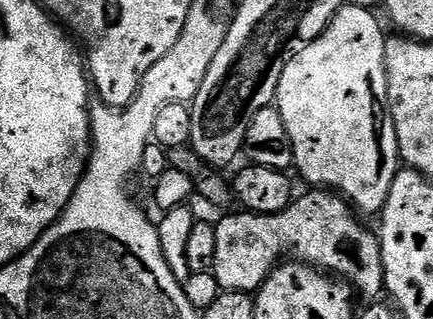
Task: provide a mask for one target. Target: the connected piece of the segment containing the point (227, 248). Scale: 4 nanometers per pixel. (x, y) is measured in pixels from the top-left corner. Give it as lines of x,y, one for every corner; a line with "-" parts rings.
330,190
307,191
311,192
304,196
296,195
290,206
277,214
263,216
259,212
239,210
236,211
236,216
227,216
215,224
217,254
213,254
213,271
222,291
258,293
259,287
267,281
268,276
279,267
284,258
294,258
346,282
357,293
358,299
360,296
367,300
363,302
375,302
384,295
385,266
381,258
378,235
372,229
370,232
358,220
360,217
356,209
339,193

